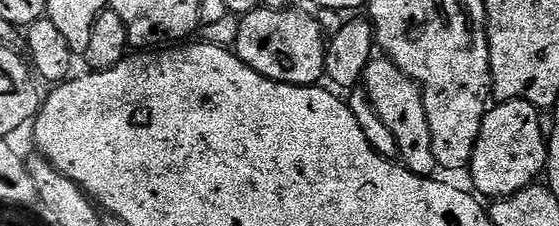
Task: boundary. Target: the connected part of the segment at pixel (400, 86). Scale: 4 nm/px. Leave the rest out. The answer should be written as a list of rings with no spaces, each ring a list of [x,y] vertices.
[[[375,56],[367,71],[363,74],[362,89],[367,91],[369,100],[375,109],[375,115],[393,132],[393,140],[397,140],[399,158],[402,165],[422,178],[432,177],[437,167],[433,156],[433,140],[429,132],[429,120],[425,116],[423,91],[418,82],[410,74],[401,72],[397,64],[386,56]]]

